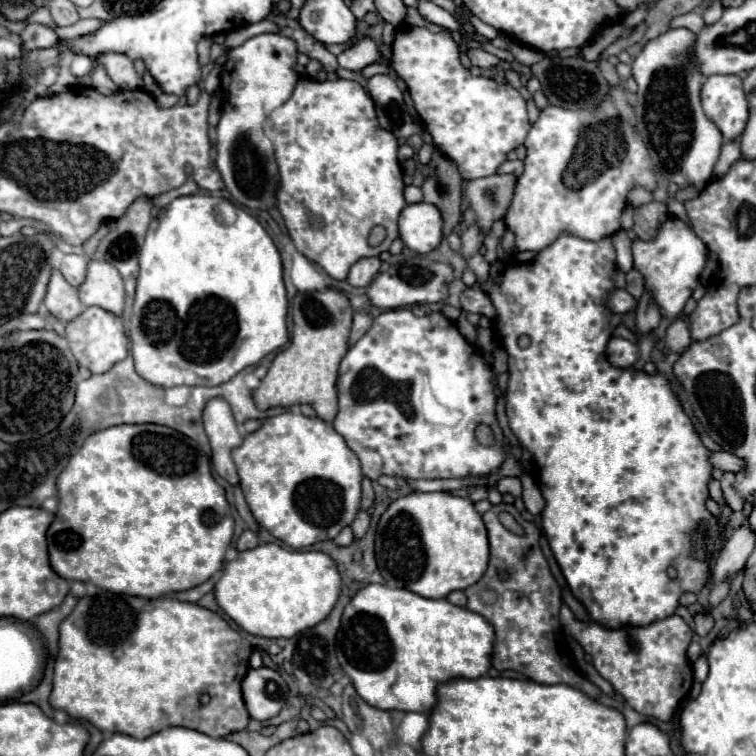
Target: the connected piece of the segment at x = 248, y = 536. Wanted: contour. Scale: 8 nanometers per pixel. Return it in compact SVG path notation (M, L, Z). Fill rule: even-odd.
M245 530L245 532L239 536L239 540L237 540L237 550L239 550L239 552L251 550L251 548L255 548L255 546L259 546L259 538L257 538L257 534L251 532L251 530Z

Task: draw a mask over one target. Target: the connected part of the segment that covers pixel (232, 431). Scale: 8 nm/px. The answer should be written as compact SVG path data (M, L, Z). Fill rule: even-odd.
M211 398L203 408L203 426L209 436L213 450L213 468L229 484L239 484L231 450L241 446L243 436L239 434L231 406L223 398Z

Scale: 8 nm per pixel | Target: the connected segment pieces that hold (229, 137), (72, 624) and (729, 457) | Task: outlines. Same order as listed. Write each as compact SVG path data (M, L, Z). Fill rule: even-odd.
M259 34L249 38L237 48L231 48L227 52L227 62L221 66L221 86L223 86L223 112L221 120L217 124L217 170L225 182L225 188L229 194L243 206L251 210L267 210L275 206L275 192L279 188L279 170L275 162L275 152L271 140L265 136L263 124L265 118L285 104L299 80L299 74L293 70L293 64L297 62L297 48L291 38L285 38L281 34Z
M101 590L95 596L83 596L75 610L61 622L59 628L59 656L55 662L55 674L53 674L53 692L51 692L51 706L57 710L65 710L71 718L81 718L81 720L89 720L93 726L97 726L103 732L121 732L121 734L129 734L133 738L147 738L151 734L157 734L165 728L173 728L173 726L183 726L183 728L191 728L197 732L203 732L207 736L213 738L223 738L231 732L239 732L247 726L249 720L249 712L245 708L243 696L241 696L241 682L245 678L245 674L249 672L249 656L251 656L251 644L237 632L233 630L219 614L199 606L199 604L191 604L191 602L181 602L175 598L155 598L155 600L147 600L147 598L137 598L137 596L121 596L121 594L113 594L113 592L105 592ZM201 694L211 694L211 700L207 706L199 706L199 696Z
M713 452L711 454L711 464L723 472L741 472L745 470L745 460L737 458L735 454L729 452Z

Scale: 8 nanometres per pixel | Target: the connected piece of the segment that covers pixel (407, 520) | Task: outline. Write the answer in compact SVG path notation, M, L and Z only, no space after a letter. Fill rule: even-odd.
M409 492L393 500L383 512L375 534L375 556L379 572L391 588L407 588L423 598L447 598L453 590L473 586L487 570L489 542L481 514L475 510L471 498L455 496L451 492Z

